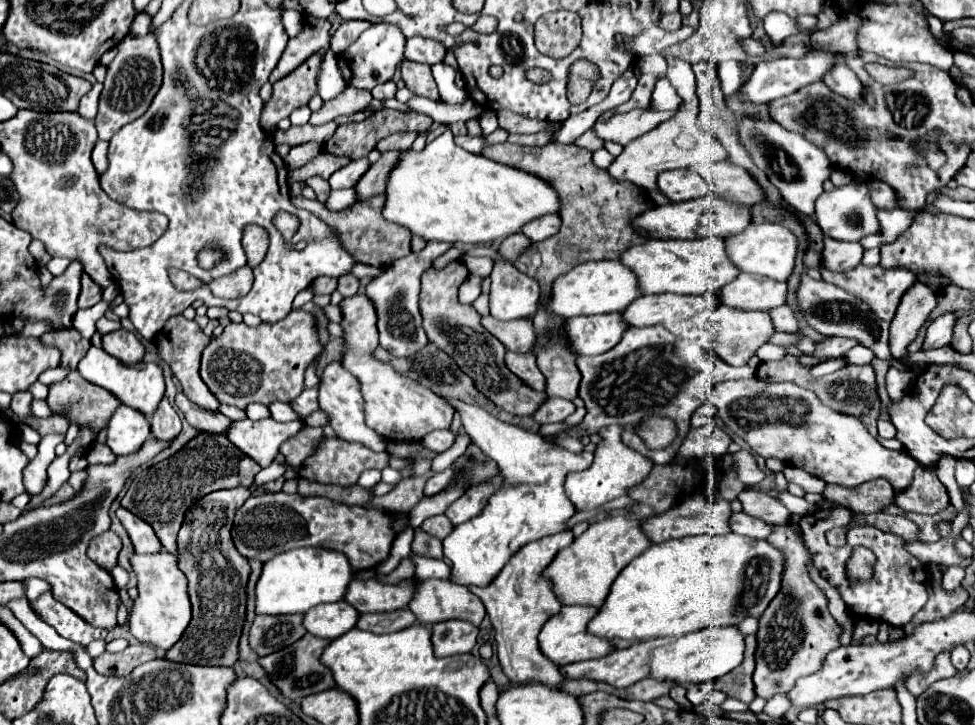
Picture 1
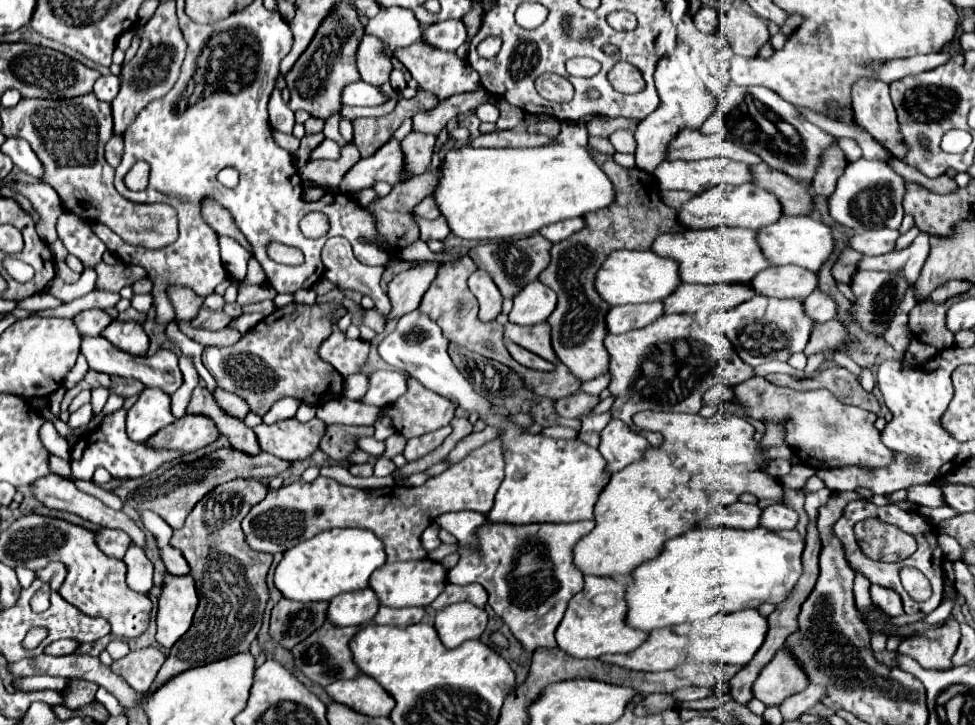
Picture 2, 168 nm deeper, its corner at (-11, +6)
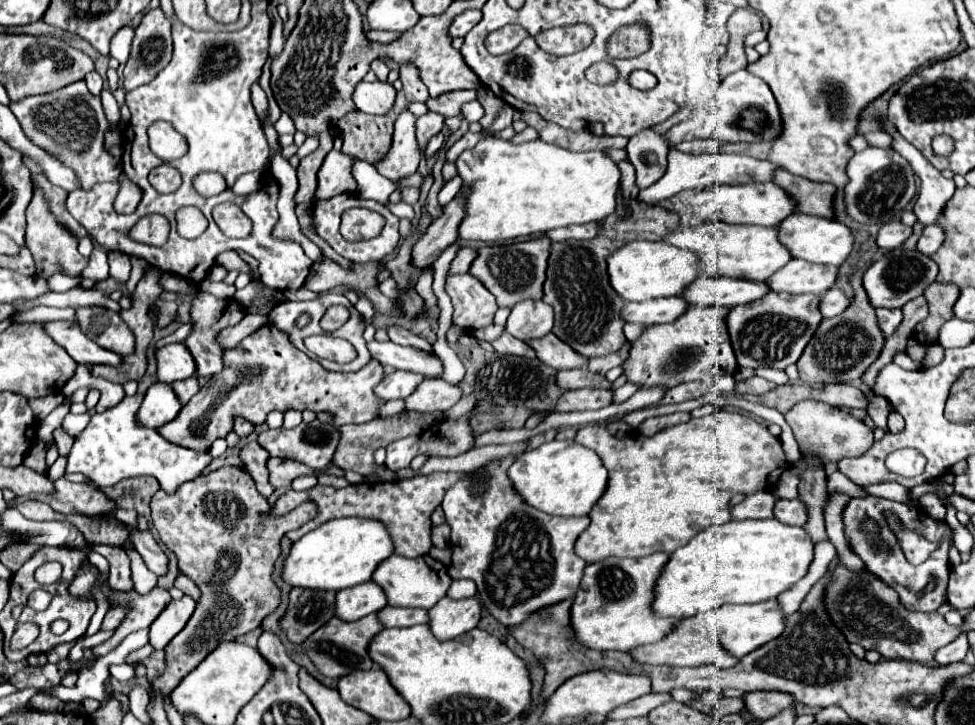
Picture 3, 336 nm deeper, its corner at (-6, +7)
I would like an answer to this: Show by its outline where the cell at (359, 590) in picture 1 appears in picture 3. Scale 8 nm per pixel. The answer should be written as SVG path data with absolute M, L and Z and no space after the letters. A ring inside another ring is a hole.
M391 555L391 557L387 557L387 561L379 563L379 569L375 571L373 581L383 587L391 607L421 607L421 609L431 609L441 597L445 597L445 593L451 585L447 567L443 563L431 559L429 555L415 557L415 559Z

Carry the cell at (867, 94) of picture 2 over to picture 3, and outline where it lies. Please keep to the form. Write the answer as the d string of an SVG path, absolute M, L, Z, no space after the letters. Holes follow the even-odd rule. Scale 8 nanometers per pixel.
M887 125L885 131L893 137L893 149L897 153L901 153L903 157L907 157L907 161L915 169L917 177L921 179L921 191L919 191L919 197L917 197L915 207L913 207L919 223L923 223L923 225L935 223L943 215L943 209L945 209L947 201L955 193L953 179L945 179L923 157L923 153L919 149L915 149L911 143L907 143L907 141L903 141L903 137L899 137L899 133L893 125Z

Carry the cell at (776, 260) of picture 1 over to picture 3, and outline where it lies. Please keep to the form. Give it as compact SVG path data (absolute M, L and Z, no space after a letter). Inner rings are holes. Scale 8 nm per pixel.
M797 211L779 225L779 239L783 241L783 245L791 249L793 257L805 259L811 263L825 263L825 265L845 263L855 241L851 229L839 223L837 219L823 219L817 215L807 215L807 213L797 213Z

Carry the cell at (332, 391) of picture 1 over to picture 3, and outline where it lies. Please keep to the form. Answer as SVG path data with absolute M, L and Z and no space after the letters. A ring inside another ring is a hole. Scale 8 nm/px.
M393 371L393 373L385 375L385 379L375 387L375 393L381 399L385 399L385 401L409 397L417 389L417 385L421 381L425 381L425 377L419 375L419 373L413 373L413 371Z

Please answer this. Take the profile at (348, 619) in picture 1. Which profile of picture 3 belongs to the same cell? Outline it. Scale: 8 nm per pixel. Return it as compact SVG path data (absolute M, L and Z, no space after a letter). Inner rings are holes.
M375 581L355 585L337 593L335 615L343 621L357 621L369 613L375 613L387 605L383 589Z

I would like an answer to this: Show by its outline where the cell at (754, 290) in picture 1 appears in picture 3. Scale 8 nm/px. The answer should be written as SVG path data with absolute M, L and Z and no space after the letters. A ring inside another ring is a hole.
M791 259L779 273L771 277L767 283L773 291L785 293L813 293L823 295L827 289L835 285L839 267L835 265L819 265L803 259Z

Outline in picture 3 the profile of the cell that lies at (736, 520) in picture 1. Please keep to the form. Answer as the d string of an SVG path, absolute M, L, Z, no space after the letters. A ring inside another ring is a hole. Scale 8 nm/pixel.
M779 499L775 503L775 519L787 525L803 527L807 523L807 505L799 499Z

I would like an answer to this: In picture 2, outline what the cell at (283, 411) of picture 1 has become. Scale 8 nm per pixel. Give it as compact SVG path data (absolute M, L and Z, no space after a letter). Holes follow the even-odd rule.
M300 402L298 410L296 410L296 420L298 420L298 422L308 422L308 420L312 420L314 416L316 416L316 408L314 408L314 406L308 406L306 402Z

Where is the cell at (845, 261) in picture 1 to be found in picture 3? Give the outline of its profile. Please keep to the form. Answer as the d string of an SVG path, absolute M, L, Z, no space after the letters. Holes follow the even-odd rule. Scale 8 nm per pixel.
M893 219L889 223L885 223L879 229L879 237L877 237L877 245L883 249L895 249L901 247L913 233L913 227L903 225L899 219Z

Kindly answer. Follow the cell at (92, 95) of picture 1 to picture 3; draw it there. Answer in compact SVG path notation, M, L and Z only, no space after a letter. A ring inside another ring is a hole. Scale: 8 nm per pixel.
M97 71L87 73L85 83L87 83L87 89L89 89L93 95L99 95L99 93L101 93L101 89L103 89L103 77L101 77Z

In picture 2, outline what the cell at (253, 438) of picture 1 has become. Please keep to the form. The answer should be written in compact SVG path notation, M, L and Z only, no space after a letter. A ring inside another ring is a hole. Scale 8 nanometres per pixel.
M296 418L280 420L274 424L258 424L254 426L254 434L264 452L270 452L282 460L302 460L308 458L316 448L324 434L326 424L318 418L302 424Z

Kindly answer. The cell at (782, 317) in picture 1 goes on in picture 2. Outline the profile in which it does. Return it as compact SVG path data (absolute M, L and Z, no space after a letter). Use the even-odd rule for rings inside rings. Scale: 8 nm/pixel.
M814 290L814 292L802 302L802 306L804 306L804 314L806 314L808 318L812 318L814 322L828 322L828 320L832 320L834 314L836 314L836 304L834 304L826 294L822 294L820 290Z

